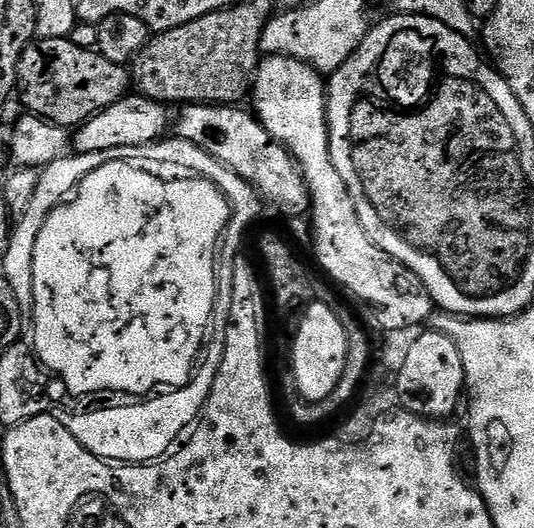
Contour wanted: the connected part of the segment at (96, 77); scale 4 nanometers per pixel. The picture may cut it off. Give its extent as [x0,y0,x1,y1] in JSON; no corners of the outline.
[17,38,132,128]

